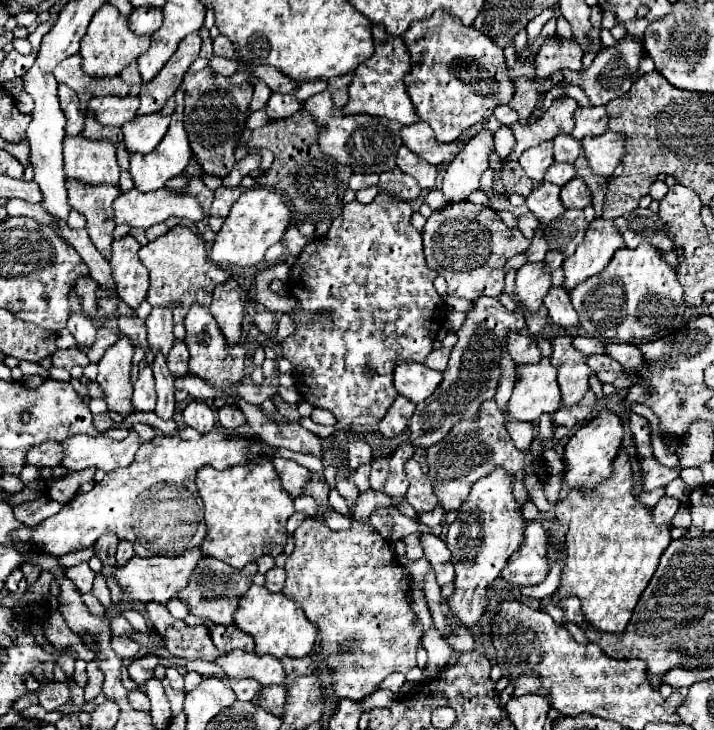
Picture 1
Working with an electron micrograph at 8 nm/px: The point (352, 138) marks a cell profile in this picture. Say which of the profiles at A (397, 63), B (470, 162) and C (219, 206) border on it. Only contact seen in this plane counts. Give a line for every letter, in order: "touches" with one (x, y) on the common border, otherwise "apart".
A: touches (373, 116)
B: apart
C: apart

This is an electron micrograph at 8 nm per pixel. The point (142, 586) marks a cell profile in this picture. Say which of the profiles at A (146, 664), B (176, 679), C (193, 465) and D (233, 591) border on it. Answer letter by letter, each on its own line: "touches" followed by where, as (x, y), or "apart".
A: apart
B: apart
C: touches (165, 555)
D: touches (189, 577)

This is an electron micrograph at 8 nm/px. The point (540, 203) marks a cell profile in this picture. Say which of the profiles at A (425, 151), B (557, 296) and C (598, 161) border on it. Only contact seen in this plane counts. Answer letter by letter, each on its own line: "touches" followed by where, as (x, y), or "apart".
A: apart
B: apart
C: apart

